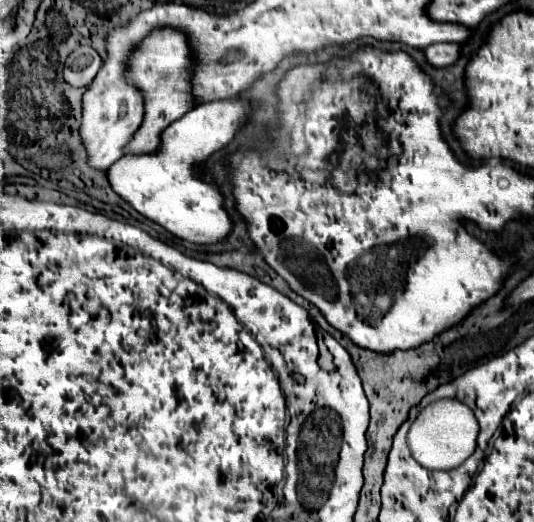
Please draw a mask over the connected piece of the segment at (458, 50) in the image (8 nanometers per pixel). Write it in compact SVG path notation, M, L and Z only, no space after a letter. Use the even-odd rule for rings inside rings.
M432 44L426 48L426 56L428 56L428 62L434 64L434 66L450 66L454 64L462 54L462 46L460 44Z

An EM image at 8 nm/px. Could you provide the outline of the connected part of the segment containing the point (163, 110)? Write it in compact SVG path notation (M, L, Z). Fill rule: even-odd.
M164 28L150 34L132 54L126 70L126 78L144 92L144 126L136 132L136 138L128 144L130 152L152 152L160 144L160 132L172 124L174 120L182 118L188 110L192 110L192 96L190 96L190 46L186 36L178 30Z

